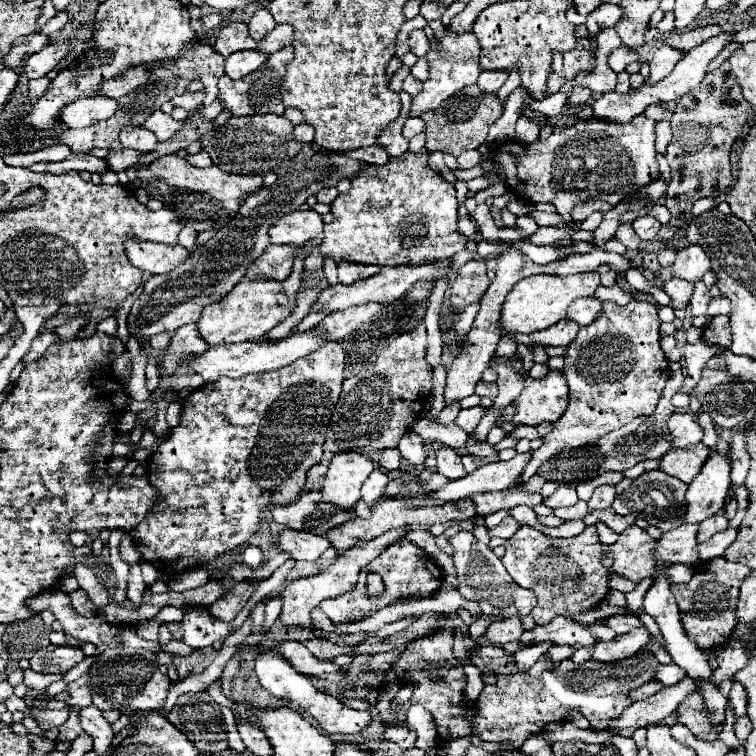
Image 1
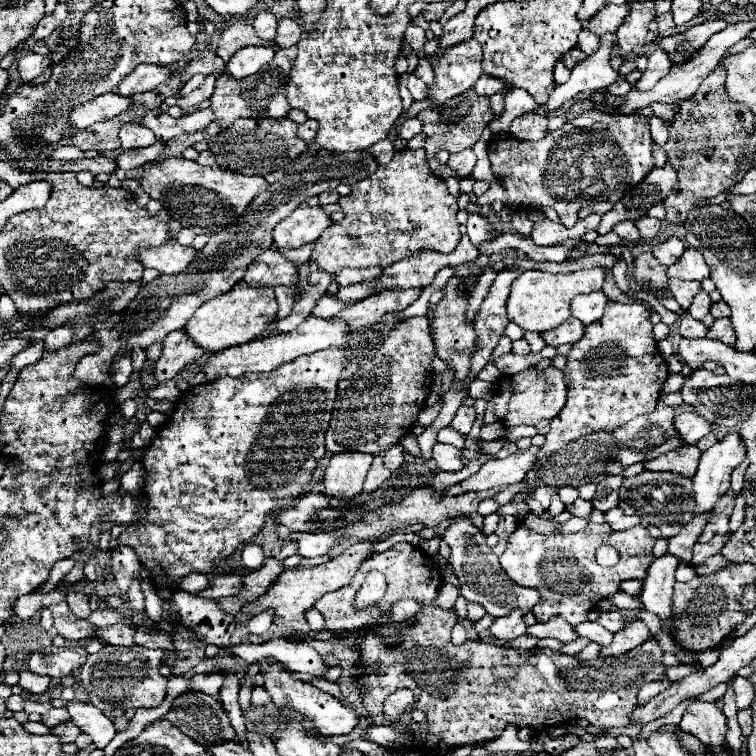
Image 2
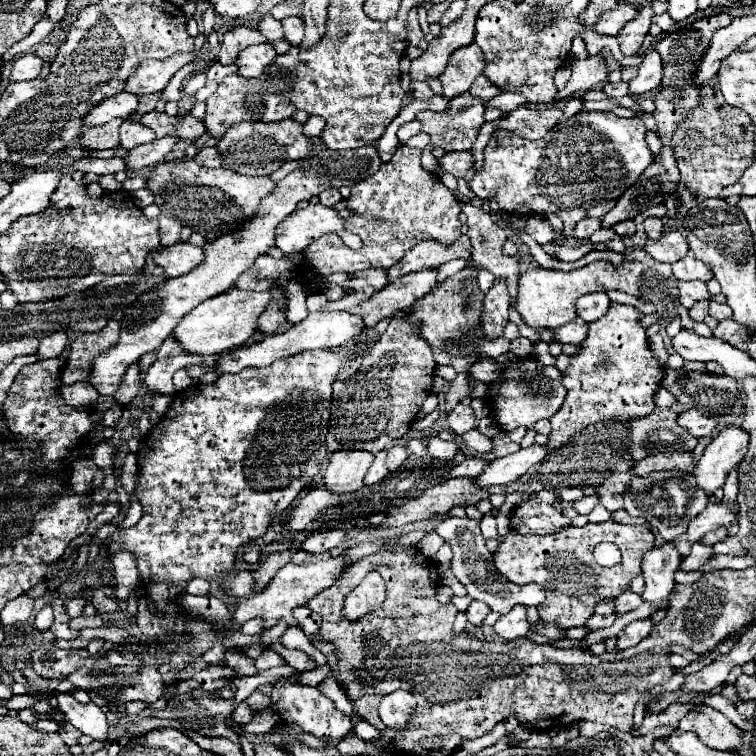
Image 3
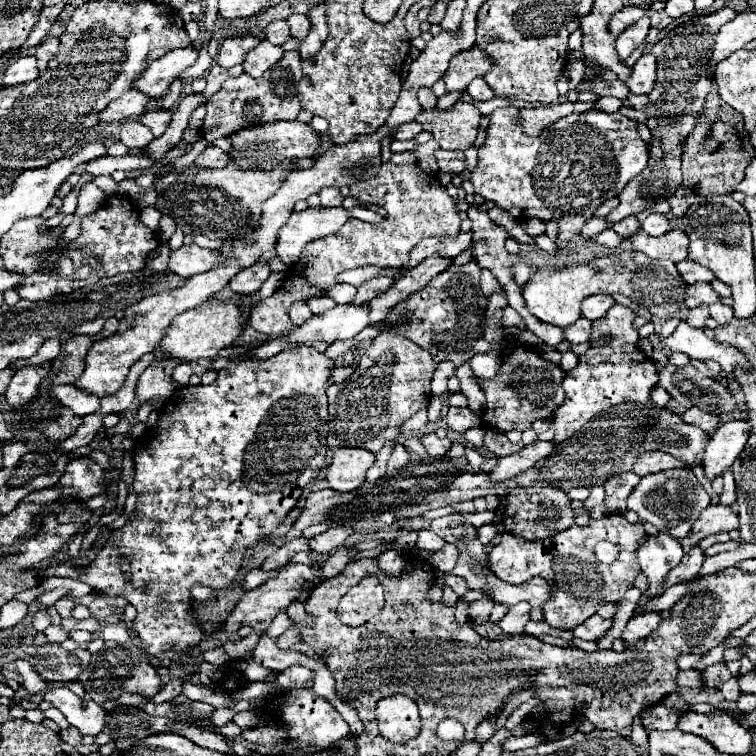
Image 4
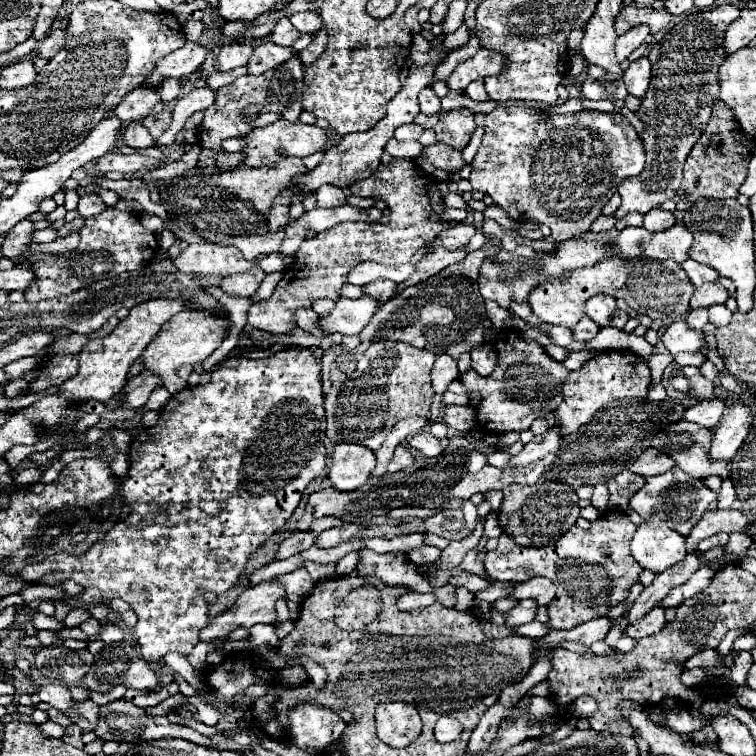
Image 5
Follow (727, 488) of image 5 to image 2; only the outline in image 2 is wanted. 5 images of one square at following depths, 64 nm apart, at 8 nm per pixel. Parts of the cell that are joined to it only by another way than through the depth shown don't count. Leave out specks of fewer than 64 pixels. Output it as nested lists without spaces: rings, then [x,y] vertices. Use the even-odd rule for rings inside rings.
[[[736,466],[734,472],[732,472],[732,482],[730,482],[732,496],[738,496],[740,490],[742,490],[742,484],[744,484],[744,470],[746,470],[746,466]]]

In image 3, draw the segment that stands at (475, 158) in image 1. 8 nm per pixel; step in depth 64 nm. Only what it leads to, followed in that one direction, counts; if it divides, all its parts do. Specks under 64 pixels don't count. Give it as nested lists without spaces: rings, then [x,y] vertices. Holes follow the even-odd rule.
[[[446,152],[440,158],[440,166],[456,178],[464,178],[468,174],[468,168],[472,166],[472,162],[474,162],[472,152]]]

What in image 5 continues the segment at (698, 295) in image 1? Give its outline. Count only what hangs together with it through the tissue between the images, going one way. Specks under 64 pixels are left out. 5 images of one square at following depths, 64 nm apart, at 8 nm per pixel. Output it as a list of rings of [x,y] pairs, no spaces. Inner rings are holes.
[[[698,308],[698,310],[690,310],[690,314],[686,316],[686,324],[692,330],[702,330],[702,326],[708,322],[708,310],[706,308]]]

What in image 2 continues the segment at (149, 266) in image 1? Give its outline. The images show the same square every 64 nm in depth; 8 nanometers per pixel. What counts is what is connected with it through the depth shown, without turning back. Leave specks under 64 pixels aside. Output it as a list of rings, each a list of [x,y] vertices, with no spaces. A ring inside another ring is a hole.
[[[178,242],[162,244],[156,248],[142,250],[140,260],[146,268],[156,268],[162,274],[178,274],[184,272],[196,260],[196,250],[194,246],[180,246]]]

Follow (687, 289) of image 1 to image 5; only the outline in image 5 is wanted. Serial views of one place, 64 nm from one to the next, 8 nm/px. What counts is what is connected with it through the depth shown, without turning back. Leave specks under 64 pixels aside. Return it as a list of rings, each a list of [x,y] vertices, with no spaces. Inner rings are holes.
[[[718,282],[704,284],[696,288],[690,300],[690,308],[710,308],[712,304],[724,304],[726,300],[728,300],[728,290],[724,286],[720,286]]]

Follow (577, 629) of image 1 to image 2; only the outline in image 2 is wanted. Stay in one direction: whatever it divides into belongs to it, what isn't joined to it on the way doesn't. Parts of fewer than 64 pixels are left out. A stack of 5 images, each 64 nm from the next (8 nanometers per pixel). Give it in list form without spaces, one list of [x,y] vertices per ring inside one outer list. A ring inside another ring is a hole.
[[[552,618],[550,622],[544,622],[544,624],[538,622],[528,628],[528,634],[538,636],[538,638],[556,638],[560,642],[572,642],[578,638],[574,634],[572,626],[568,622],[564,622],[562,618]]]

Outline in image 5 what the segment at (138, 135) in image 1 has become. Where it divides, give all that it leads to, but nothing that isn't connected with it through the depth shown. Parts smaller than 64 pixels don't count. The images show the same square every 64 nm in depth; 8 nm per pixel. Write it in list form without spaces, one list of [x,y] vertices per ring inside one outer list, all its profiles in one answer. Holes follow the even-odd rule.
[[[130,122],[124,130],[124,144],[132,148],[150,148],[154,146],[154,138],[150,136],[148,128],[144,128],[144,124]]]

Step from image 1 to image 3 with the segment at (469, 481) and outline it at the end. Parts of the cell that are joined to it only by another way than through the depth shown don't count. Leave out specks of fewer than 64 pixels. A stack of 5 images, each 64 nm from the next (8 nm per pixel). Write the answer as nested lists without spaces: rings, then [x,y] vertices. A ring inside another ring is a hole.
[[[532,444],[530,448],[520,448],[514,454],[492,460],[490,466],[476,480],[480,486],[512,484],[522,474],[526,474],[534,464],[538,464],[546,454],[548,454],[548,448],[540,446],[540,444]]]

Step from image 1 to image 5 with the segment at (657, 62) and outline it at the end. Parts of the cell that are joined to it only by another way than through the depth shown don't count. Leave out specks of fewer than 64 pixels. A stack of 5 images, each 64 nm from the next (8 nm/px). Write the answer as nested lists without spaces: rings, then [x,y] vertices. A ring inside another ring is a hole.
[[[638,58],[638,60],[630,62],[630,66],[624,70],[622,80],[626,84],[626,90],[632,96],[642,98],[648,90],[648,82],[650,82],[650,62],[648,62],[648,58]]]

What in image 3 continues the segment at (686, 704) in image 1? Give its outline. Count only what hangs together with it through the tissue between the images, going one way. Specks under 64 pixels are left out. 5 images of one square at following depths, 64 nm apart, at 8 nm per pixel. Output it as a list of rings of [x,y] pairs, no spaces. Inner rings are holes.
[[[700,704],[698,708],[690,710],[680,720],[678,728],[696,732],[698,738],[714,750],[740,752],[744,746],[744,732],[738,726],[734,726],[722,712],[706,704]]]

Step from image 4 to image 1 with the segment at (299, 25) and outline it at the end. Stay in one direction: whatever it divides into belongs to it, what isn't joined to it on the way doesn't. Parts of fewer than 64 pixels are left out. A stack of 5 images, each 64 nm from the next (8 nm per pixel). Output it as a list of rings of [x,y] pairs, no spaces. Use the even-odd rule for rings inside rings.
[[[278,24],[278,26],[258,44],[258,50],[260,50],[260,52],[266,52],[266,54],[278,52],[280,48],[292,44],[292,34],[294,34],[292,26],[288,26],[288,24]]]

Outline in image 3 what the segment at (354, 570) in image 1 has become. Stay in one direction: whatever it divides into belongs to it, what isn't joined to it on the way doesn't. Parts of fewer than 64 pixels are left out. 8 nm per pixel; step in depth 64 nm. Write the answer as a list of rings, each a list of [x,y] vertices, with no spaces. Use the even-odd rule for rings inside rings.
[[[330,558],[328,562],[306,562],[300,566],[292,564],[292,562],[286,564],[284,568],[278,570],[278,574],[270,580],[270,584],[260,594],[250,596],[250,598],[242,598],[242,602],[236,606],[236,612],[232,616],[234,626],[238,628],[252,618],[262,618],[264,628],[272,628],[282,618],[288,622],[288,626],[298,626],[298,622],[292,618],[292,608],[308,604],[310,598],[314,598],[324,588],[332,586],[334,580],[344,572],[346,566],[348,564],[342,558]]]

